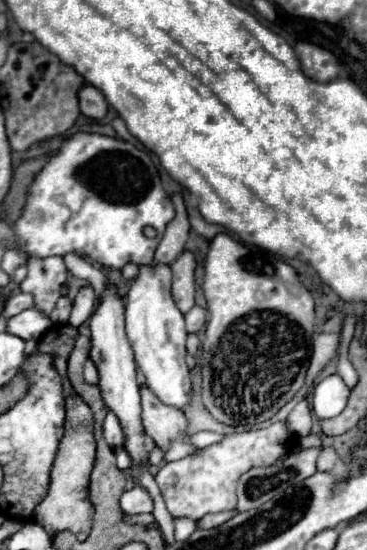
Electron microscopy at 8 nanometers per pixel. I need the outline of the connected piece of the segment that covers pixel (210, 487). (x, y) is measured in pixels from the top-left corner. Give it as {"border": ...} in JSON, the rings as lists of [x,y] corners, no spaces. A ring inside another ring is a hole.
{"border":[[[285,421],[273,423],[259,431],[245,431],[227,435],[223,441],[199,449],[185,459],[167,463],[159,469],[155,481],[163,493],[169,513],[177,517],[189,517],[199,521],[207,513],[219,513],[233,509],[237,505],[237,479],[253,467],[269,467],[279,457],[283,457],[293,443],[293,433],[287,429]]]}

